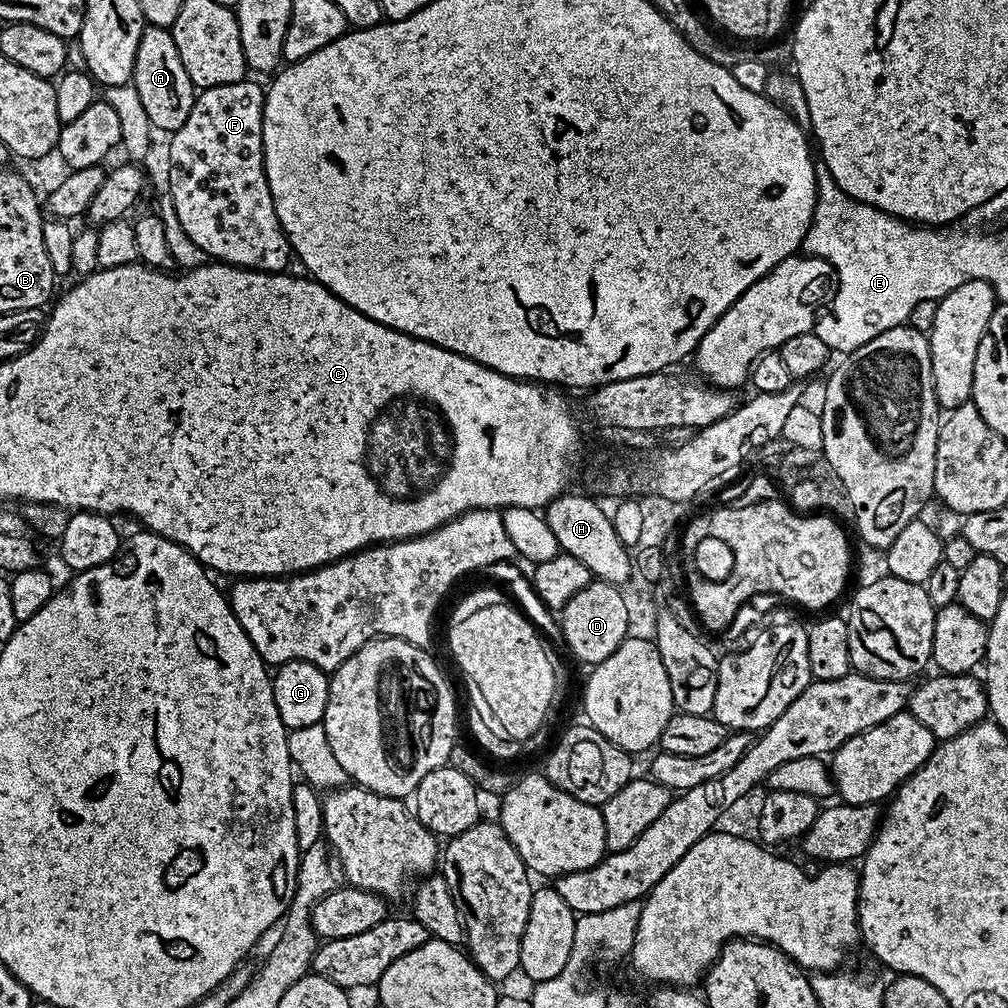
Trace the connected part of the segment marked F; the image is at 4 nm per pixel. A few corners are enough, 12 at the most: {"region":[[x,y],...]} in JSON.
{"region":[[206,88],[168,196],[205,257],[284,272],[265,89]]}

